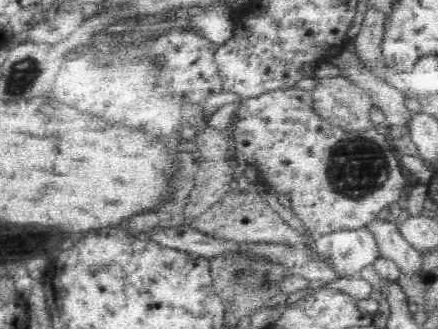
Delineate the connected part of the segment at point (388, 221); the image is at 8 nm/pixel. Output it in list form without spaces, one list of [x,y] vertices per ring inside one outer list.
[[[390,213],[375,217],[367,228],[375,232],[381,256],[392,259],[403,276],[415,276],[422,269],[422,252],[413,247],[403,237],[398,228],[399,213]]]

